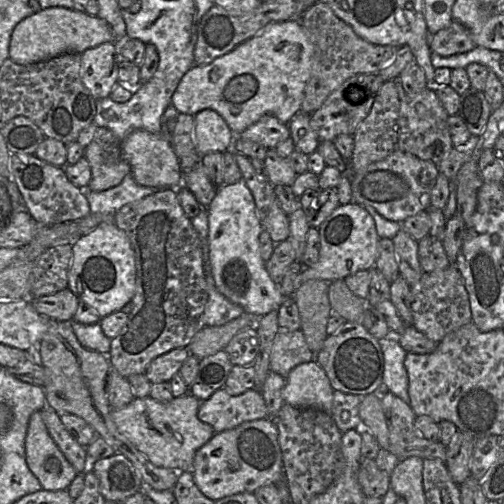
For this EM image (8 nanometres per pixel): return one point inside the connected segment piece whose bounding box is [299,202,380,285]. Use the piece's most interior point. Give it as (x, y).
(349, 241)

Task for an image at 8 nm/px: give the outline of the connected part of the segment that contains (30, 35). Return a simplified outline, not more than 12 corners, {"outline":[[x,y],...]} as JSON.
{"outline":[[50,7],[15,26],[9,59],[27,65],[115,42],[98,16]]}

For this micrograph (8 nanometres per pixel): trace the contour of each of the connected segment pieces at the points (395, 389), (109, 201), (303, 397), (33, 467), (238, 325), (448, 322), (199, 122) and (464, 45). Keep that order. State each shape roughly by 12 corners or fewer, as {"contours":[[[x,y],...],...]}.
{"contours":[[[395,335],[379,342],[382,388],[409,404],[407,352]],[[132,174],[104,191],[84,189],[92,213],[115,215],[159,189]],[[315,360],[294,367],[285,403],[331,413],[333,393]],[[30,417],[25,456],[44,490],[66,490],[78,474]],[[243,312],[221,326],[205,326],[187,346],[203,359],[224,350],[257,317]],[[454,264],[410,287],[412,324],[439,342],[472,322]],[[216,111],[194,115],[200,156],[224,153],[234,136]],[[459,22],[430,37],[431,52],[443,57],[476,47]]]}

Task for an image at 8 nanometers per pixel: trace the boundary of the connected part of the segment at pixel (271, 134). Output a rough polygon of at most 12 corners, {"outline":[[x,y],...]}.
{"outline":[[263,117],[237,137],[274,149],[288,124]]}

